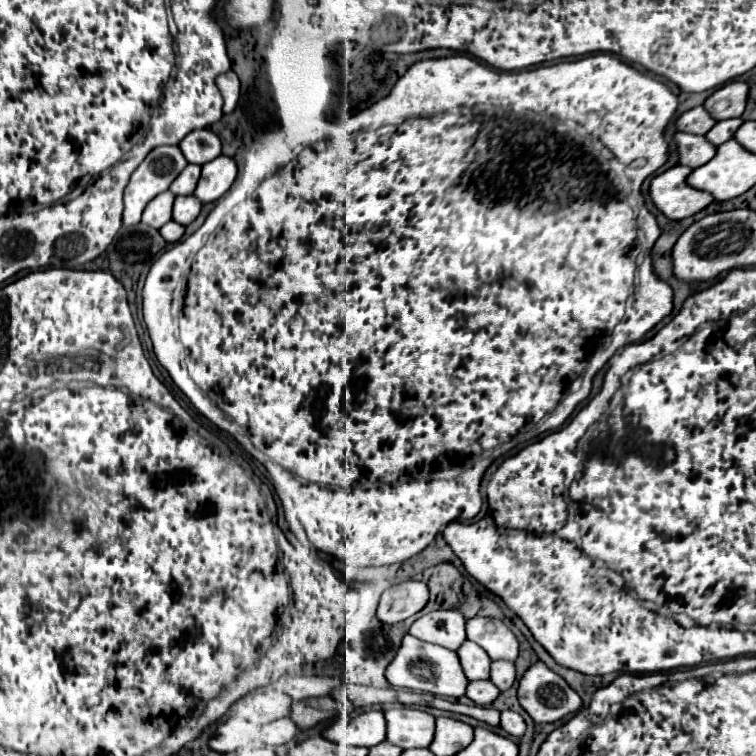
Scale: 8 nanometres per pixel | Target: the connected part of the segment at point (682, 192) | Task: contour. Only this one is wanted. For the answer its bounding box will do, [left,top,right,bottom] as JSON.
[650,164,714,220]

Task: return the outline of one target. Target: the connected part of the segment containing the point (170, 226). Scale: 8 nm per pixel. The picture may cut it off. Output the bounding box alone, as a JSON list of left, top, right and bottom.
[160,220,184,244]

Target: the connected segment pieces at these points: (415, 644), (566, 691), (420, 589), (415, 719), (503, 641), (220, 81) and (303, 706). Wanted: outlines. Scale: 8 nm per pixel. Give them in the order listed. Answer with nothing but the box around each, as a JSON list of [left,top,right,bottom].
[[386,634,468,698],[518,662,582,724],[378,580,428,624],[384,708,434,748],[466,616,518,660],[216,70,240,114],[288,696,340,728]]

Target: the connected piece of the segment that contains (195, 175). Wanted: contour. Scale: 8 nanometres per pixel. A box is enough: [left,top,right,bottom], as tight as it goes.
[170,164,200,196]

